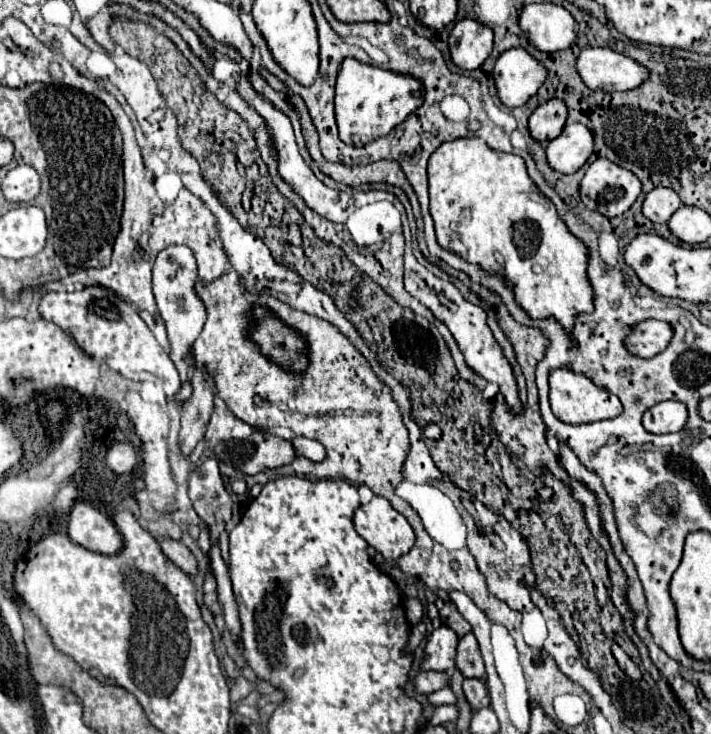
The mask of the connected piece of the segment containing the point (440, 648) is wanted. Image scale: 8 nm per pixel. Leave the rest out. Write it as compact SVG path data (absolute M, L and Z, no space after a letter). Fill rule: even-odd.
M438 627L428 637L424 647L424 661L420 665L422 671L448 671L454 667L458 637L448 627Z

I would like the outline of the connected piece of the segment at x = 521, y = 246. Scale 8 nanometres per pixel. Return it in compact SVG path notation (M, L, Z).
M480 137L448 141L442 143L428 161L428 189L430 215L434 219L436 239L442 249L450 249L448 245L454 233L452 223L456 223L460 243L466 247L470 263L476 263L486 273L490 273L496 271L496 253L504 257L504 279L508 285L512 285L516 303L532 319L556 319L564 327L566 335L574 341L572 329L576 315L594 311L594 293L586 277L588 249L568 231L564 221L558 217L552 201L548 201L528 177L524 159L512 153L498 153L490 149Z

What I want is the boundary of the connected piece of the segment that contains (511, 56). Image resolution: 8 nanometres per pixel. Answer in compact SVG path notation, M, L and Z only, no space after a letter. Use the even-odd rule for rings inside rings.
M510 49L498 57L492 77L502 105L522 107L544 83L546 69L524 49Z

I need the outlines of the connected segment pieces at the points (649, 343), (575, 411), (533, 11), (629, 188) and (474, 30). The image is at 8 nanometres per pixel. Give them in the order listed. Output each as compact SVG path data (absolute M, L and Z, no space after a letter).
M648 319L632 327L632 331L626 335L624 345L628 345L628 351L636 357L650 359L658 353L662 353L672 339L672 327L664 321Z
M566 367L550 371L550 407L560 421L572 423L572 425L612 419L622 413L622 403L616 395L608 393L608 389L604 389L602 385L596 385L584 373L574 373L572 369L566 369Z
M554 3L524 5L518 25L528 43L544 53L562 51L576 39L574 17L562 5Z
M596 159L580 181L582 203L606 217L618 217L628 211L640 191L638 177L608 159Z
M474 19L458 21L448 35L452 63L468 71L478 69L492 53L492 39L494 33L490 27Z

